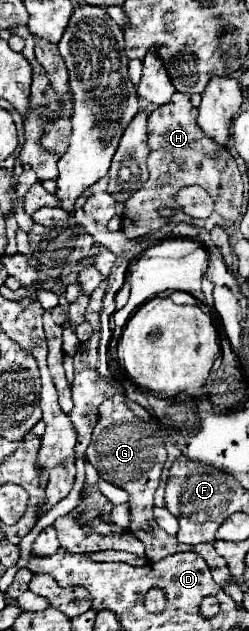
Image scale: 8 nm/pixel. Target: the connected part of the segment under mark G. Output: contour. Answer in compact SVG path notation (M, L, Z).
M115 394L113 396L113 404L115 410L109 418L99 418L93 436L91 436L91 444L87 448L87 460L97 468L99 476L119 488L123 488L125 492L129 492L129 532L141 540L145 544L145 556L151 562L161 560L163 556L171 556L175 552L183 552L183 550L193 550L197 554L203 556L203 560L209 564L213 580L223 586L225 582L233 580L225 558L217 554L217 550L211 544L199 544L199 546L187 546L177 542L175 536L167 534L165 530L159 528L159 524L153 518L153 494L157 490L159 478L161 478L161 468L167 460L167 452L163 446L163 438L159 434L159 424L157 420L143 412L141 414L129 404L129 398L125 394Z

